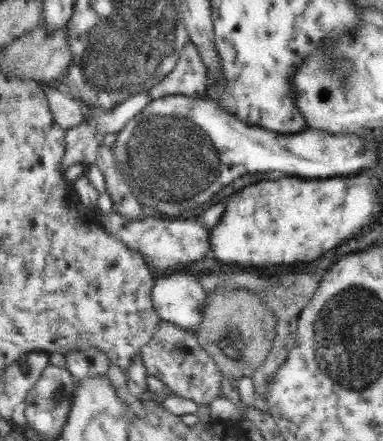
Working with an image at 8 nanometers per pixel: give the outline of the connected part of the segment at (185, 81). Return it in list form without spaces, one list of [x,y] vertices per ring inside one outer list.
[[[188,38],[175,68],[170,75],[144,93],[147,102],[169,96],[186,95],[193,99],[203,97],[208,66],[203,61],[196,43]]]

